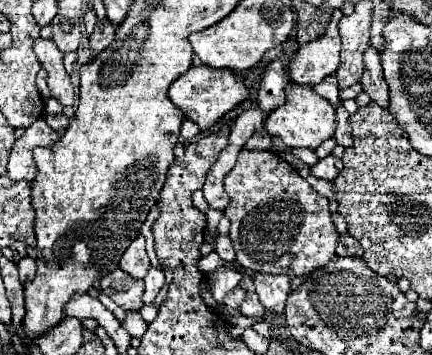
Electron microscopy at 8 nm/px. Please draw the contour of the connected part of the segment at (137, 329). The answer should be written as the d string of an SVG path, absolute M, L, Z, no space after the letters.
M126 311L126 317L120 323L128 329L132 337L142 337L142 333L146 333L148 329L148 323L140 317L138 311Z

